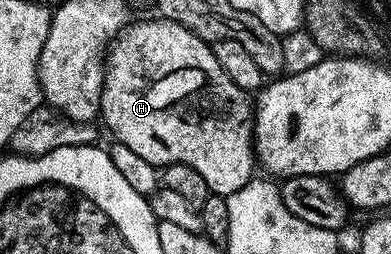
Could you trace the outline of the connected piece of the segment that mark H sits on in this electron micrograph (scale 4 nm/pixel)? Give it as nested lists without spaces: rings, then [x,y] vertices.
[[[154,19],[140,24],[132,22],[112,40],[105,57],[99,116],[115,135],[114,139],[129,146],[145,162],[156,166],[193,166],[205,178],[208,193],[229,197],[248,184],[257,172],[252,97],[225,74],[208,41],[177,22]]]

